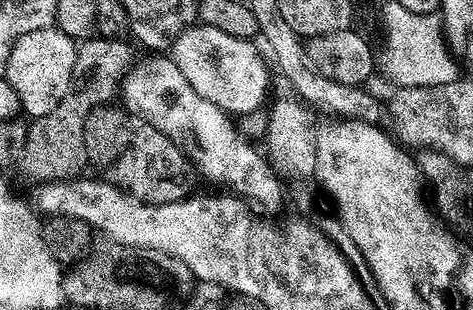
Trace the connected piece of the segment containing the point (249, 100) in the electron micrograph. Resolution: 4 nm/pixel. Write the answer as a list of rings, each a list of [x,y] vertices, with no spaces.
[[[195,23],[182,30],[173,43],[172,60],[192,91],[231,115],[250,113],[266,97],[270,73],[253,40],[237,38],[214,26]]]

